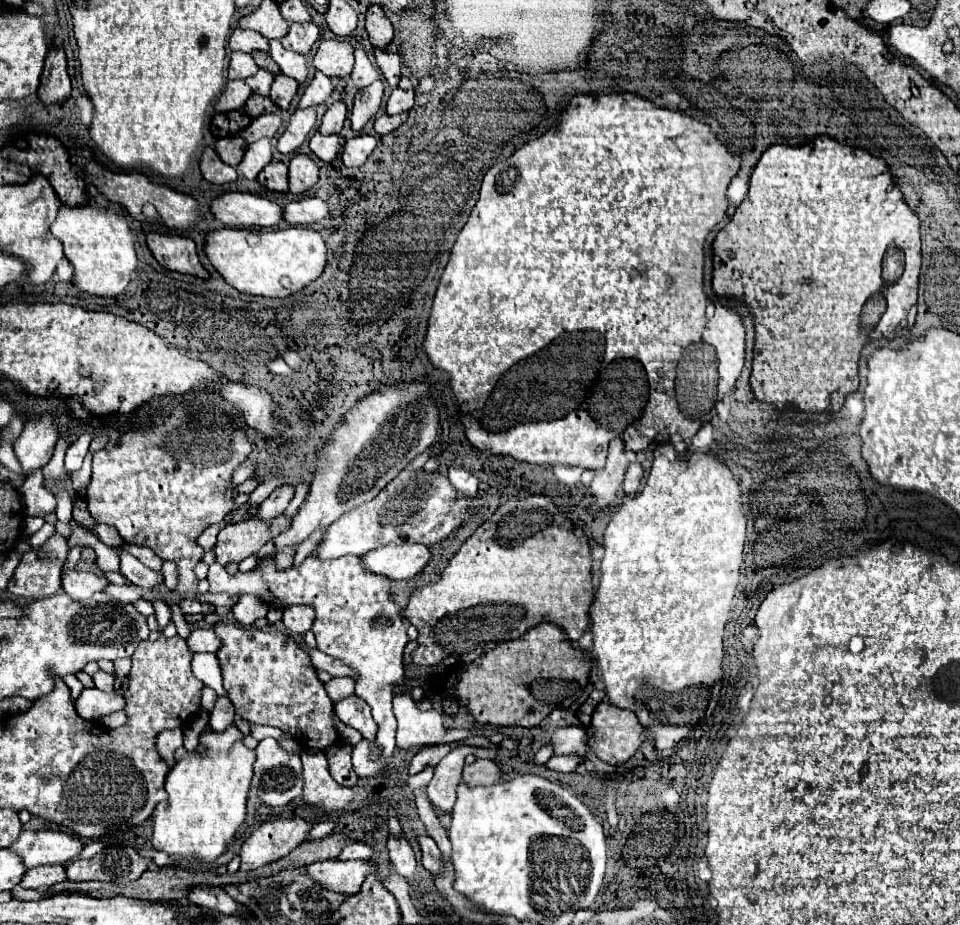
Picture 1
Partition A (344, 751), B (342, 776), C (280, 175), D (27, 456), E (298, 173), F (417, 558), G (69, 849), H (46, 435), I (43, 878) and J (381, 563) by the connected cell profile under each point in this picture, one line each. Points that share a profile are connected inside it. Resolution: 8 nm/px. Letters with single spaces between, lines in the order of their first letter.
A B
C
D H
E
F J
G
I

